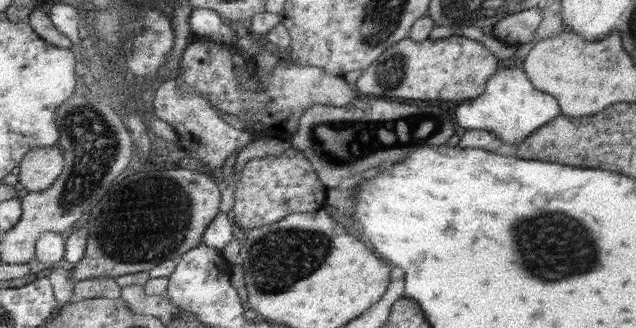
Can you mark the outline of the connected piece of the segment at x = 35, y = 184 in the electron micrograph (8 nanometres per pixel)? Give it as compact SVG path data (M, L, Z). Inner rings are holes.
M57 145L31 150L19 167L22 184L30 192L49 190L59 181L66 166L65 152Z

